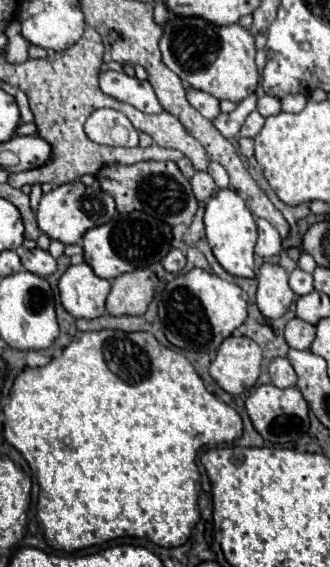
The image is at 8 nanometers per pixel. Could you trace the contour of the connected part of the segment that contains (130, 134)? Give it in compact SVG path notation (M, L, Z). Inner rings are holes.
M98 108L86 120L86 134L102 146L138 146L138 132L130 120L112 108Z

